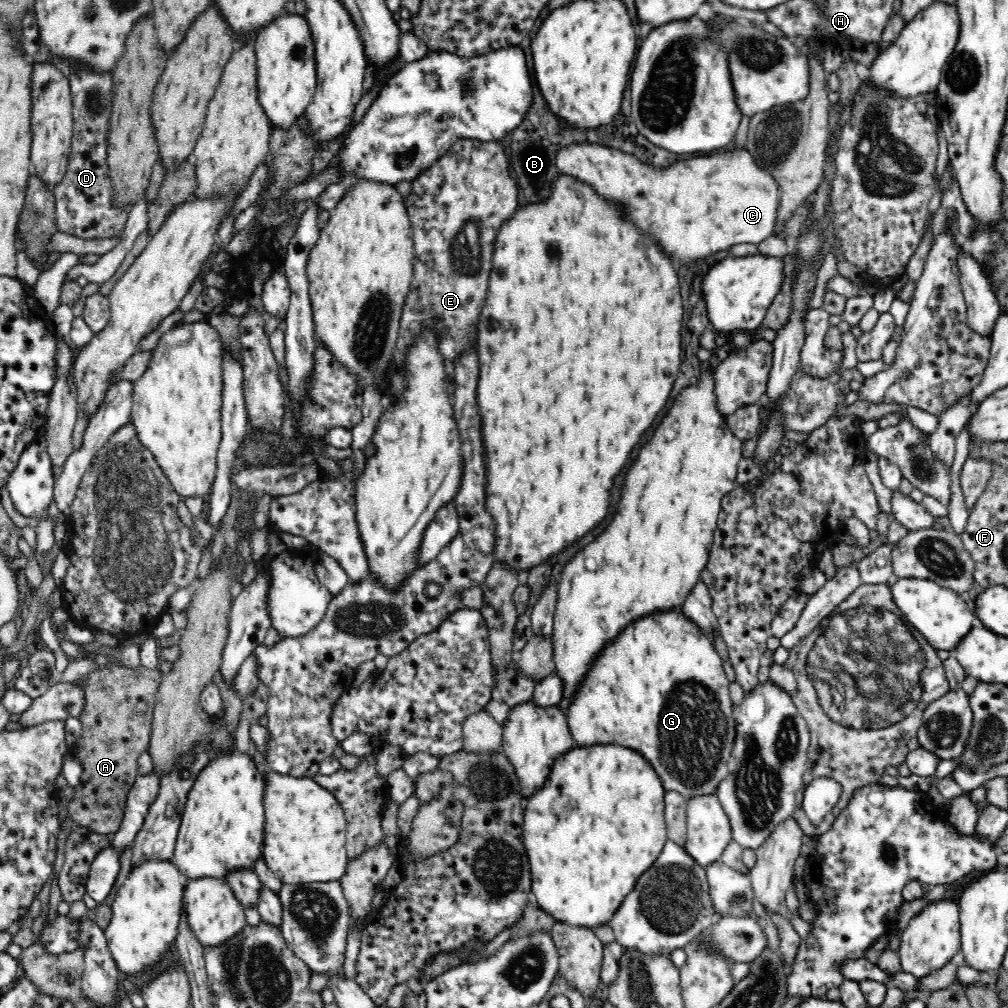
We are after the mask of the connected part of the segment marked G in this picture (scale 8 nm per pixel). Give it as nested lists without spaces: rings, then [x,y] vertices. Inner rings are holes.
[[[666,609],[664,611],[652,611],[649,615],[639,616],[638,619],[629,620],[622,628],[620,634],[616,635],[611,643],[603,646],[596,654],[596,660],[592,662],[590,670],[585,672],[577,686],[577,689],[571,694],[569,705],[566,710],[567,723],[577,746],[595,745],[596,743],[616,743],[622,746],[636,748],[640,754],[650,758],[650,764],[656,768],[660,774],[662,784],[666,791],[676,791],[686,798],[700,795],[716,793],[718,783],[727,775],[727,762],[732,752],[732,745],[735,739],[735,720],[733,717],[732,699],[728,692],[728,681],[723,670],[723,661],[714,648],[712,639],[706,636],[702,628],[688,618],[683,612],[676,609]]]

